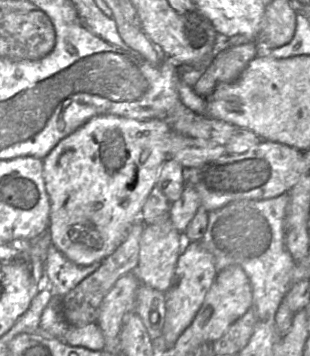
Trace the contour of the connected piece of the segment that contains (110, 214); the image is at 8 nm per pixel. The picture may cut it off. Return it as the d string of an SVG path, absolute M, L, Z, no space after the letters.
M109 114L99 115L91 118L73 133L60 140L43 159L43 177L50 201L49 230L52 243L66 258L77 265L88 266L96 262L101 262L112 254L125 240L131 226L140 218L144 203L155 185L161 166L169 159L171 153L171 139L174 134L175 132L163 119L135 120Z

